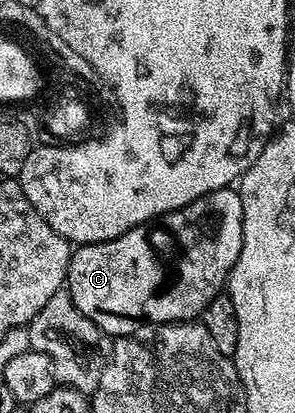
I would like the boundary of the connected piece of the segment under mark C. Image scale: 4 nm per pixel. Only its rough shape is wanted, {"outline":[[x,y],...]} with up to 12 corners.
{"outline":[[233,188],[78,245],[67,289],[114,339],[197,320],[242,244]]}

